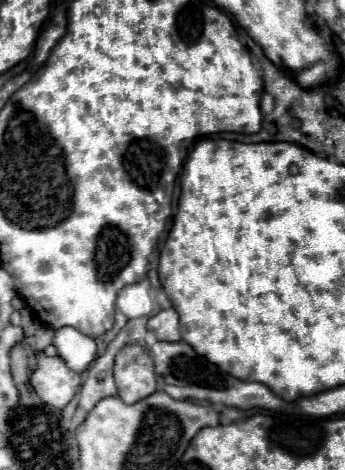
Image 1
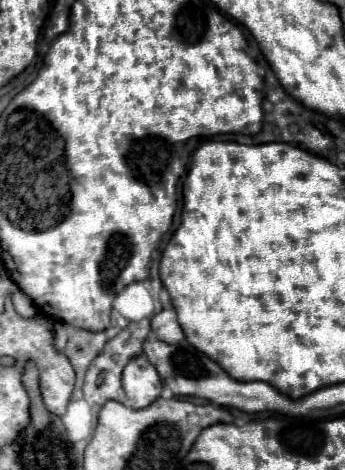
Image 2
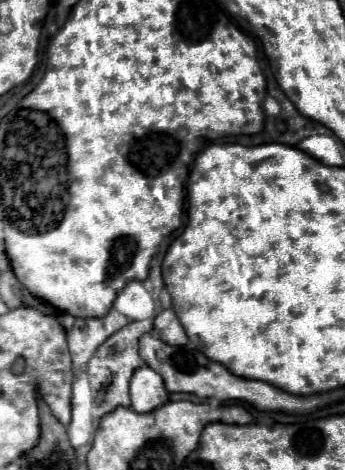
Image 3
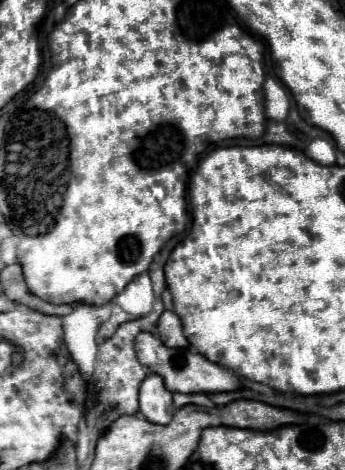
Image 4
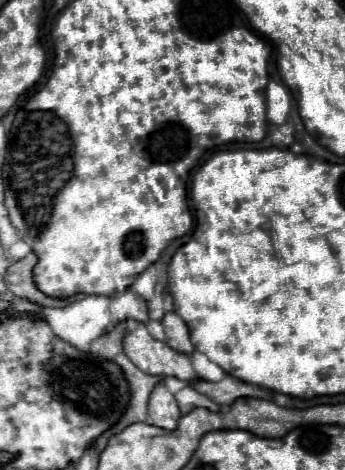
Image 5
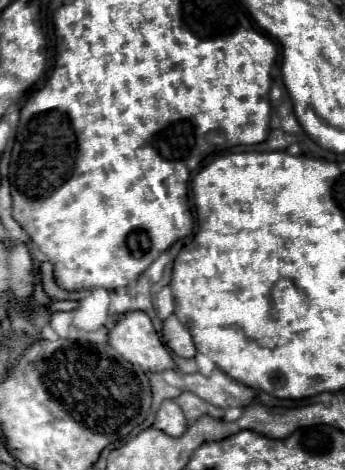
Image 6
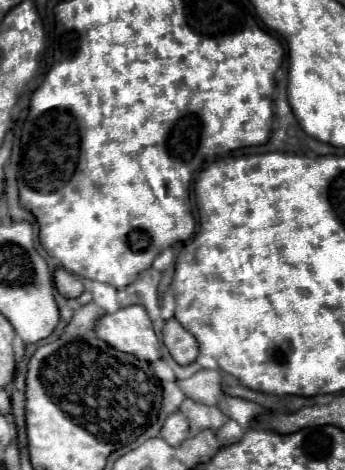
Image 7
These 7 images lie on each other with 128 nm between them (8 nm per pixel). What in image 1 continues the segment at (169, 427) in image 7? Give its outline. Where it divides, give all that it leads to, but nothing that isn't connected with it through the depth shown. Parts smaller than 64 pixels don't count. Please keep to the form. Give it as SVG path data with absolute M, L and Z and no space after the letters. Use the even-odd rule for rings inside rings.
M126 346L116 356L114 378L118 396L126 404L136 404L156 392L156 374L148 350L142 346Z

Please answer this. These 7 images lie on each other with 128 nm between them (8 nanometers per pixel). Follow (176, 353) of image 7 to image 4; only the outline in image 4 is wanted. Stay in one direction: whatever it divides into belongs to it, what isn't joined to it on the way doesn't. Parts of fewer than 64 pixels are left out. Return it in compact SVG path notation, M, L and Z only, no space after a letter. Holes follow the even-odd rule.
M164 312L158 320L158 330L160 330L160 340L168 348L188 348L188 340L182 332L182 322L174 312Z

